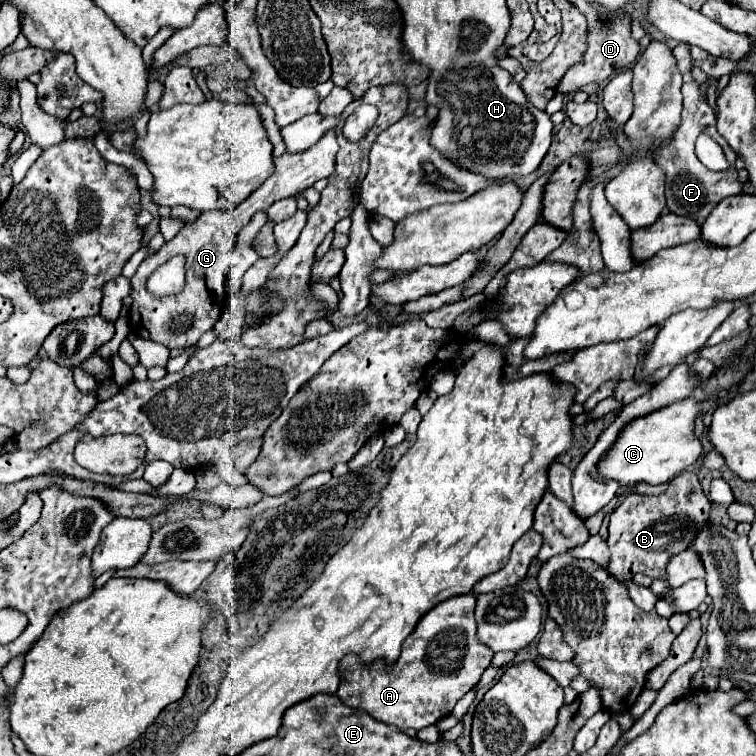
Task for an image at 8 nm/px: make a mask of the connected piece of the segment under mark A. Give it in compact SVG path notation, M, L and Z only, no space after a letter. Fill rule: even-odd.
M473 594L449 598L437 604L407 638L401 656L393 666L377 662L365 668L355 656L347 656L341 662L343 680L337 690L341 702L349 704L349 708L365 710L375 720L393 724L401 732L409 728L421 730L449 716L455 702L479 682L493 658L493 650L477 640L473 608Z

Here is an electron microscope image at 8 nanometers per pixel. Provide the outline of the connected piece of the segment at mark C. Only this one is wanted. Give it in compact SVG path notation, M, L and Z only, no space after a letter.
M685 398L665 408L659 408L657 412L631 420L629 424L623 426L623 430L617 434L617 440L599 458L597 462L599 476L605 480L615 480L619 482L619 486L625 486L625 488L633 488L641 482L653 484L653 486L665 484L675 474L689 468L703 454L701 442L693 434L695 416L699 414L699 410L707 414L709 408L717 402L719 402L717 398L709 398L703 402Z

